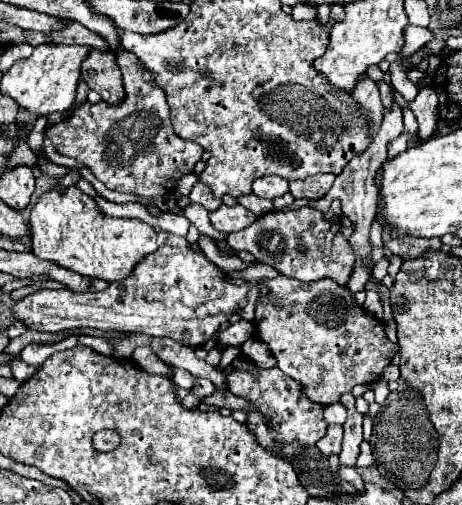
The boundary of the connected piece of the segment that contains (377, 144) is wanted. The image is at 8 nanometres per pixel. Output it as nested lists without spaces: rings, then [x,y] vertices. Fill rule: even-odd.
[[[393,104],[393,110],[385,110],[383,124],[381,124],[377,136],[373,138],[373,142],[369,144],[369,148],[367,148],[363,154],[355,156],[355,158],[345,166],[345,170],[335,178],[335,184],[331,186],[331,190],[329,190],[323,198],[319,200],[307,200],[305,198],[295,199],[290,206],[284,207],[281,211],[298,210],[308,205],[323,213],[327,213],[335,198],[341,200],[343,214],[349,216],[351,222],[353,222],[353,226],[355,226],[355,232],[353,232],[349,244],[351,244],[351,248],[353,248],[355,252],[359,252],[359,254],[363,254],[363,256],[369,256],[369,250],[371,250],[369,226],[371,226],[371,222],[373,222],[373,218],[375,218],[375,202],[377,202],[377,194],[379,194],[379,190],[377,190],[377,186],[375,186],[375,174],[377,174],[377,168],[387,160],[387,142],[393,140],[393,138],[397,138],[401,132],[403,132],[401,106]]]

